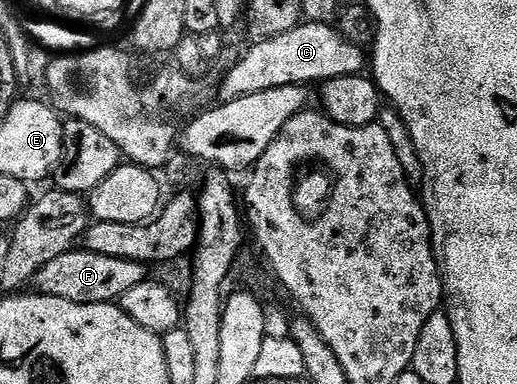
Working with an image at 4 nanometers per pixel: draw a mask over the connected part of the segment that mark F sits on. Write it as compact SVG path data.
M71 250L52 258L33 278L33 287L41 296L68 298L77 304L108 304L121 301L132 286L148 279L147 265L132 262L128 258L108 258L108 254L96 254L85 250Z

